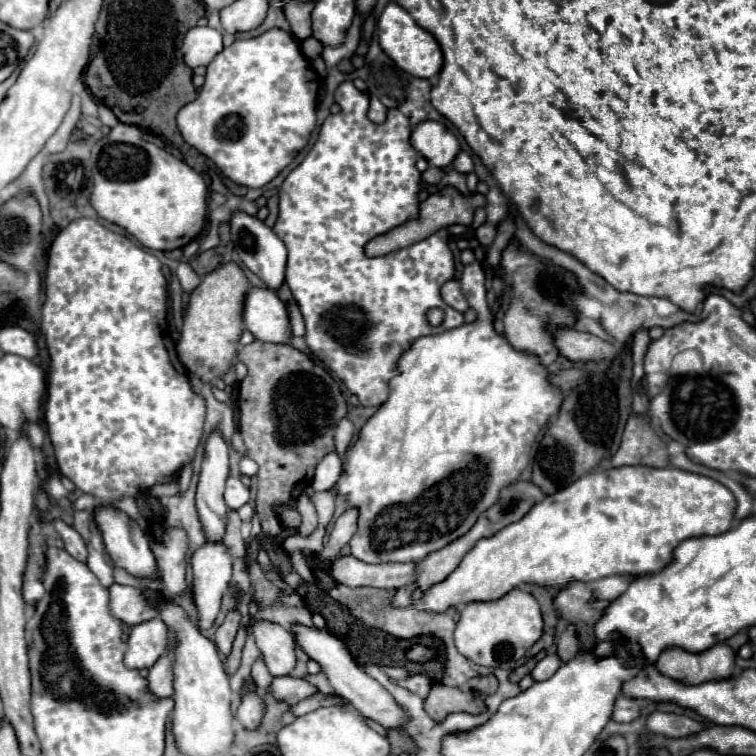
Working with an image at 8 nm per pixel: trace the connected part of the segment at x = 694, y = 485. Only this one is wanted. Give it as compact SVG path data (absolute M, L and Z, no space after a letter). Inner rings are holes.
M622 466L622 468L608 468L602 472L590 472L588 476L582 476L580 480L572 482L568 488L562 488L560 492L554 492L550 496L546 496L542 502L534 504L532 510L528 512L528 516L524 516L522 520L508 524L506 528L502 528L500 532L496 532L490 538L482 538L464 558L462 562L456 566L454 572L450 572L446 576L446 580L436 582L432 586L424 586L418 588L418 596L410 602L410 606L418 612L424 614L442 614L448 608L460 608L468 602L492 602L502 598L504 594L508 594L510 590L522 586L522 584L534 584L534 586L542 586L542 588L556 588L562 590L572 582L592 582L604 576L614 576L614 574L628 574L628 576L646 576L652 572L660 572L660 568L664 568L664 564L668 564L668 560L672 558L674 548L692 536L718 536L720 532L728 532L728 528L732 526L732 518L734 518L734 508L736 508L736 500L732 496L732 492L722 486L720 482L702 476L702 474L694 474L694 472L686 472L686 470L678 470L678 468L644 468L644 466Z

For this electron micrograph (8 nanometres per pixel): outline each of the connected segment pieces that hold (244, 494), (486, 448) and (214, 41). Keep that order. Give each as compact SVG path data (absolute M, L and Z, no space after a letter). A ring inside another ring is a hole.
M228 476L226 480L226 492L224 492L224 500L226 506L232 510L238 510L240 506L244 506L250 498L250 490L240 482L240 478L236 476Z
M474 260L472 264L464 266L464 272L460 276L460 288L464 292L464 296L474 296L474 304L480 306L478 312L478 320L472 324L462 324L458 328L446 330L442 334L434 334L434 336L424 336L418 338L412 348L408 352L404 352L398 360L398 370L396 376L390 380L390 396L388 400L378 408L378 412L362 426L358 440L348 448L346 452L346 464L342 470L342 476L338 478L336 486L330 490L332 496L336 496L342 502L348 502L350 506L358 508L358 530L352 536L350 542L350 552L354 558L368 562L368 564L384 564L384 562L406 562L406 560L422 560L424 556L428 556L430 552L436 552L444 546L448 546L450 542L458 540L460 536L464 536L476 522L476 518L480 516L480 512L488 510L502 488L506 488L508 484L516 482L522 474L522 470L528 464L528 454L530 454L530 446L534 442L536 432L540 432L540 428L548 422L550 416L558 414L560 402L562 402L562 394L546 380L548 370L540 366L538 358L526 352L518 352L514 350L504 336L496 334L494 326L492 326L492 318L490 318L490 308L486 302L486 288L484 288L484 268L478 260Z
M194 26L184 36L182 54L184 54L184 62L190 68L208 66L220 50L222 50L222 34L210 26L206 28Z

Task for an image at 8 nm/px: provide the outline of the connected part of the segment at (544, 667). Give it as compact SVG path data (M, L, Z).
M548 654L548 656L544 656L544 658L536 664L536 668L532 670L532 678L534 678L534 680L548 680L548 676L552 676L560 664L562 664L562 662L560 662L558 654Z

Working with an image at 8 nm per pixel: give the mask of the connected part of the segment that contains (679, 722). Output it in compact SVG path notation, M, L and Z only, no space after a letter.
M652 712L648 716L646 728L648 728L648 732L654 732L654 734L662 734L662 736L670 736L670 738L686 738L686 736L702 730L704 724L700 724L688 716L680 716L680 714Z

